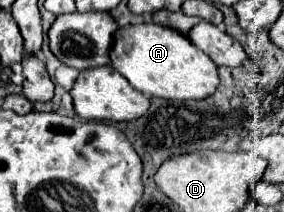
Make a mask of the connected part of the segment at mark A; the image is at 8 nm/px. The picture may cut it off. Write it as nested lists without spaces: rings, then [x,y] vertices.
[[[140,23],[120,27],[110,51],[112,67],[146,97],[162,99],[204,99],[220,85],[218,65],[196,47],[186,35],[158,23]]]

